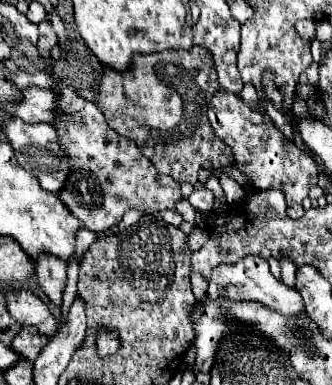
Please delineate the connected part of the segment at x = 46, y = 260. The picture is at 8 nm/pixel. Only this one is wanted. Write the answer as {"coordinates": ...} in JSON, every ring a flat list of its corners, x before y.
{"coordinates":[[41,255,35,265,41,291,49,297,53,305,63,305,63,291,67,283,67,267,61,259,51,255]]}

